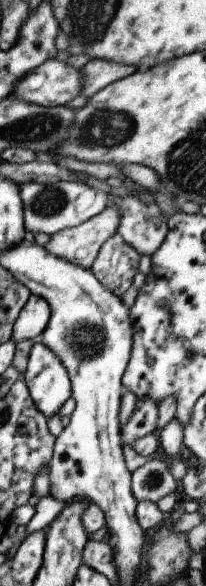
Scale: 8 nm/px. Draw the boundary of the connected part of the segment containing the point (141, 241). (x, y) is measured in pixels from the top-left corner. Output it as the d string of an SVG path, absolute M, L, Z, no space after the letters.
M126 195L115 198L115 204L119 204L121 210L116 231L138 255L151 256L159 248L167 232L164 216L156 203L145 206L137 198Z

